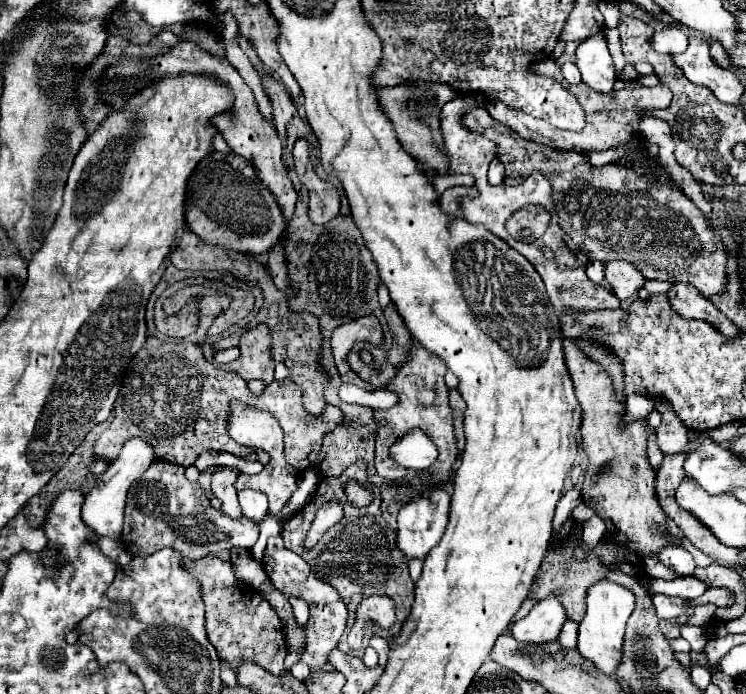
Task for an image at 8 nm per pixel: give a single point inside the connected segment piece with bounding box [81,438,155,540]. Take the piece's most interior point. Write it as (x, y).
(103, 508)

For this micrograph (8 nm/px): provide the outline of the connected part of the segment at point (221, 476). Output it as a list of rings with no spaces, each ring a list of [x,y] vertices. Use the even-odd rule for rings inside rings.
[[[221,468],[213,474],[213,480],[211,480],[211,488],[213,488],[213,494],[223,502],[223,512],[233,518],[233,520],[239,520],[243,516],[243,512],[238,502],[237,490],[234,486],[237,475],[240,471],[236,468]]]

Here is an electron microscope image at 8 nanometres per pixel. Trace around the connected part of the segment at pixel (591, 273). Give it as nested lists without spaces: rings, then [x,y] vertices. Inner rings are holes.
[[[590,261],[586,268],[588,278],[596,284],[604,279],[604,265],[599,261]]]

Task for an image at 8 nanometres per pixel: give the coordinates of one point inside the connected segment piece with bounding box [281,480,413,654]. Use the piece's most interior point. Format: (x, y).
(352, 568)

